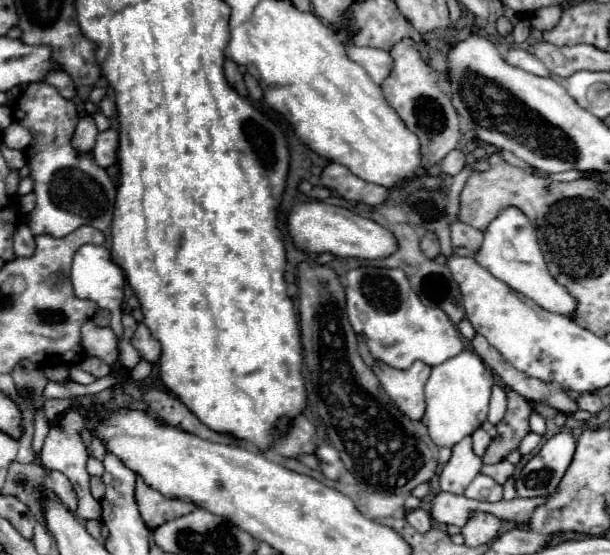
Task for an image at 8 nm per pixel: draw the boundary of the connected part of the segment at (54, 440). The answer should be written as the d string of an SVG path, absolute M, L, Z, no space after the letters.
M44 399L44 411L46 411L46 417L48 419L60 419L58 423L52 423L50 425L50 431L48 431L48 437L44 441L44 447L42 447L42 453L40 453L40 459L42 459L42 465L52 471L60 471L64 473L70 483L74 485L74 491L78 493L78 509L76 509L76 517L86 523L90 519L96 519L96 521L102 521L102 505L98 499L92 497L90 493L90 475L86 471L86 459L88 459L88 449L82 441L82 429L84 429L84 417L80 411L74 409L74 401L72 399Z

